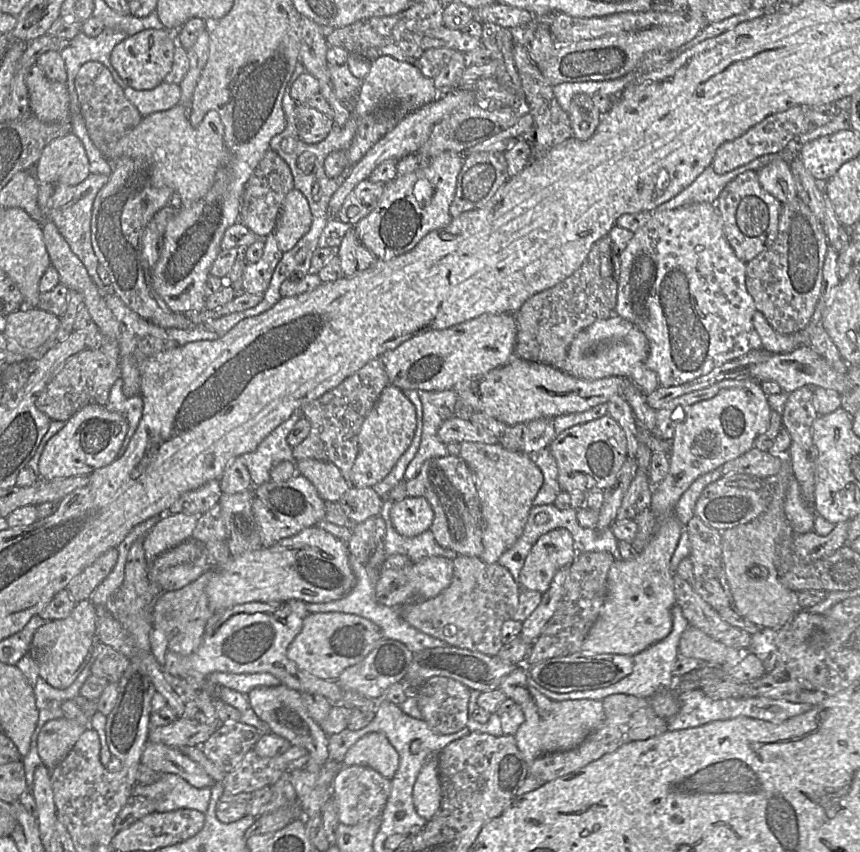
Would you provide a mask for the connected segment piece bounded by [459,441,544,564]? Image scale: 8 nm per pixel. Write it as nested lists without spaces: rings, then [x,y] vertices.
[[[462,442],[459,457],[474,474],[480,500],[483,552],[479,558],[487,564],[496,563],[522,535],[533,500],[543,485],[543,474],[533,457],[505,449],[498,443]]]

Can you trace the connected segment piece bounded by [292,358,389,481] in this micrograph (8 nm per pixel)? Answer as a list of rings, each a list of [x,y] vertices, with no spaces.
[[[376,358],[344,379],[335,388],[304,404],[300,411],[309,420],[311,429],[309,435],[293,447],[294,459],[300,461],[310,458],[331,462],[349,481],[358,454],[358,433],[362,423],[388,385],[389,380],[384,365],[379,358]]]

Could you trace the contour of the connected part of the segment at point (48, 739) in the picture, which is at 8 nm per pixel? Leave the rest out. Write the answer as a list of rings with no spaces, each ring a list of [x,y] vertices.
[[[89,701],[91,705],[85,705],[76,720],[58,718],[48,721],[41,729],[37,738],[38,754],[44,765],[52,771],[61,763],[72,750],[80,736],[89,728],[89,721],[96,710],[95,701]]]

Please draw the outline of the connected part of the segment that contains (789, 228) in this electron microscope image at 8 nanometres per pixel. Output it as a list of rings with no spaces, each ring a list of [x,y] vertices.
[[[797,197],[782,206],[778,233],[773,243],[757,257],[746,263],[745,284],[754,300],[756,310],[761,312],[770,326],[779,334],[794,334],[805,329],[822,297],[823,266],[829,243],[822,223],[807,204]]]

